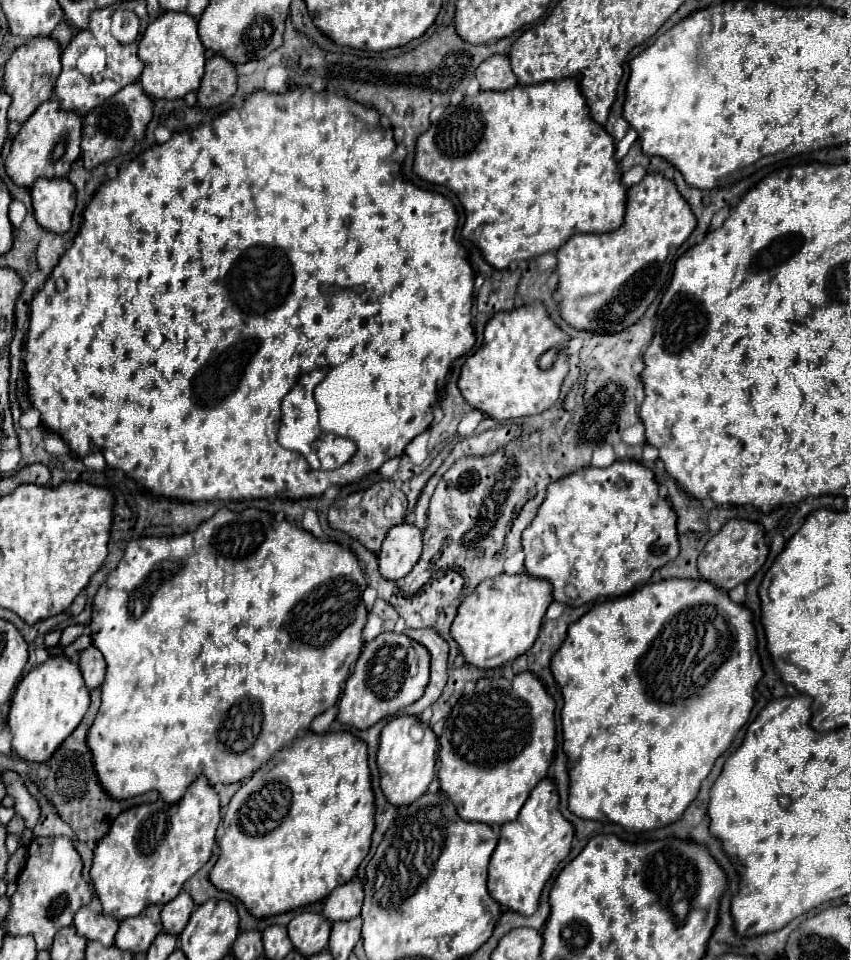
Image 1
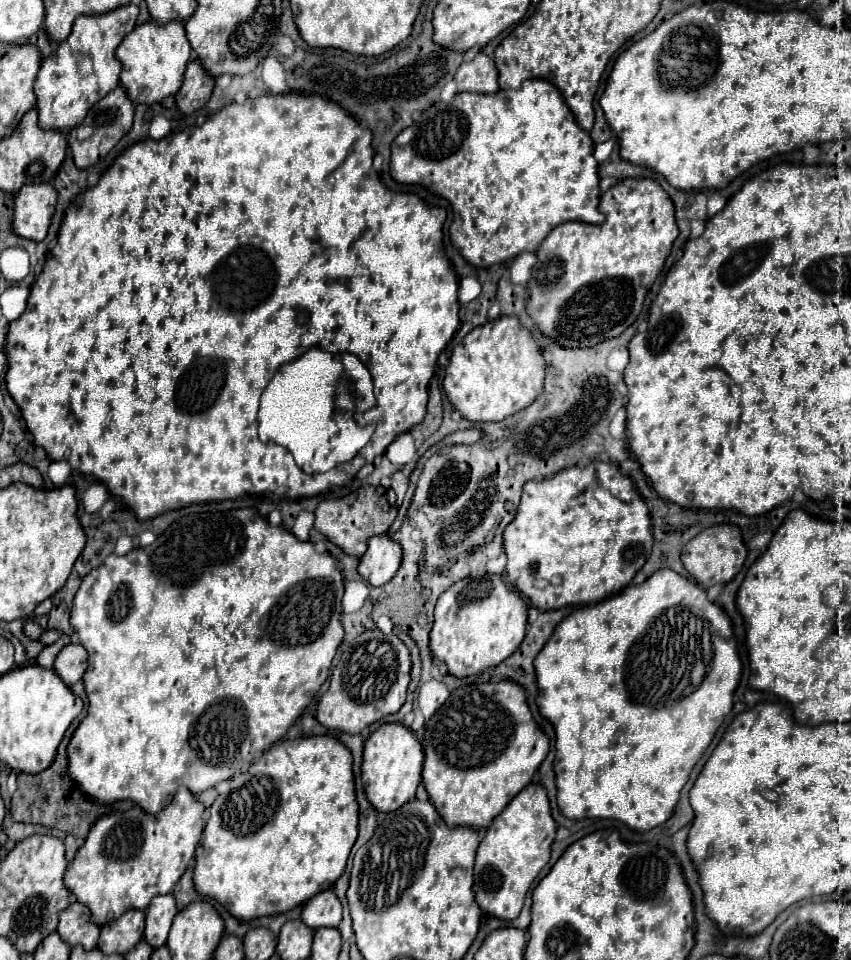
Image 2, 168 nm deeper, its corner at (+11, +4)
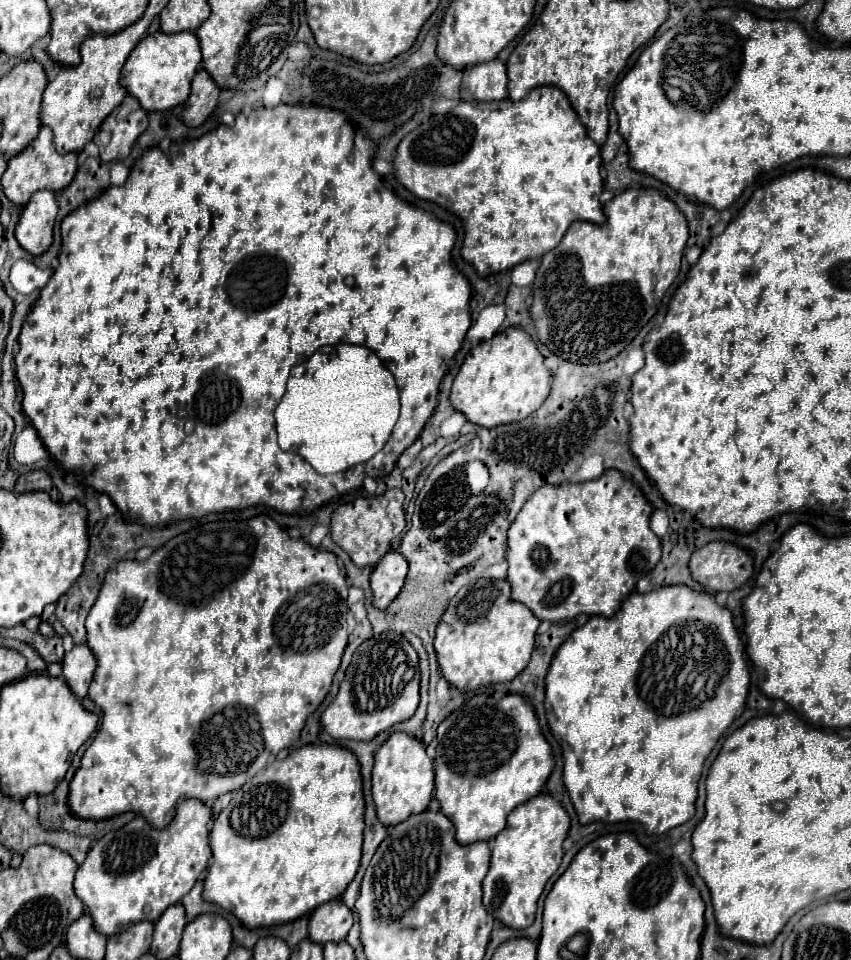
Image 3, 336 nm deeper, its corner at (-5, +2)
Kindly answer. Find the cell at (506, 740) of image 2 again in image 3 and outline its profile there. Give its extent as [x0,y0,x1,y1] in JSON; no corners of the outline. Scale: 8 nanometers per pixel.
[434,695,554,845]

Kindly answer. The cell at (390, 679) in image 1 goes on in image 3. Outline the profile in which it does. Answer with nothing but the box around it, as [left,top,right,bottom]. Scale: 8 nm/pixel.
[320,635,418,741]

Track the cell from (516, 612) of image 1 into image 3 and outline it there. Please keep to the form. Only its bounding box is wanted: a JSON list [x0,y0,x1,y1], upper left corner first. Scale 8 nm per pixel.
[434,579,540,691]

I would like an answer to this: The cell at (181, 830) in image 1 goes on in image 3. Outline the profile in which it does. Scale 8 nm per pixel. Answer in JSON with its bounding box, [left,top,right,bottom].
[74,799,212,937]

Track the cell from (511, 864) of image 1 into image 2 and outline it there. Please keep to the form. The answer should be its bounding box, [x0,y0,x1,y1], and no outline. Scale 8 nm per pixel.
[474,783,556,919]

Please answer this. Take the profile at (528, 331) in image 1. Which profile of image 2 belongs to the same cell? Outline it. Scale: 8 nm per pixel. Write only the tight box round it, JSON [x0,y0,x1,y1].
[444,315,544,421]

